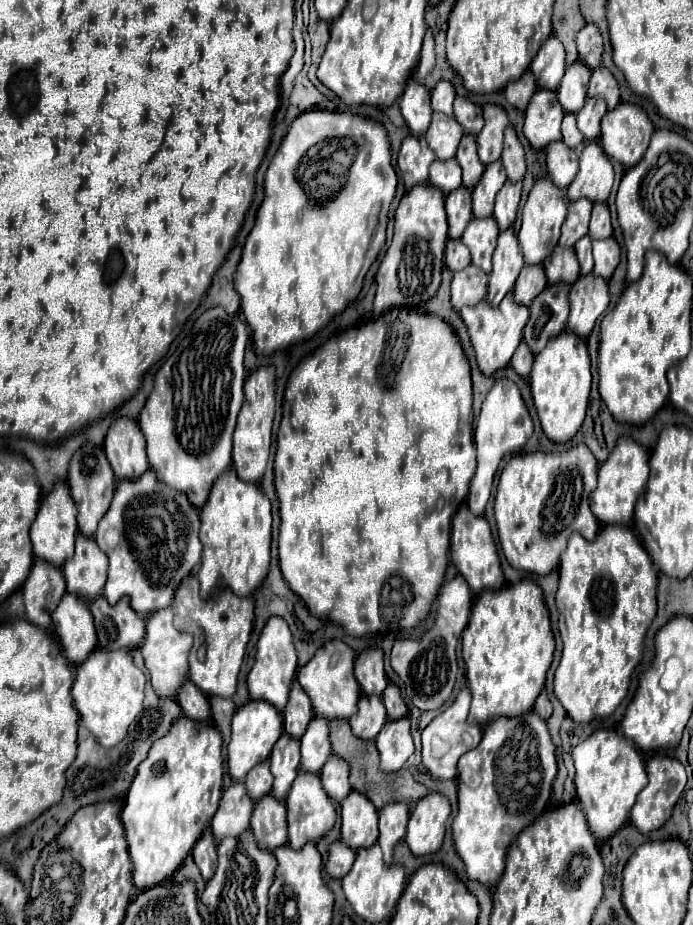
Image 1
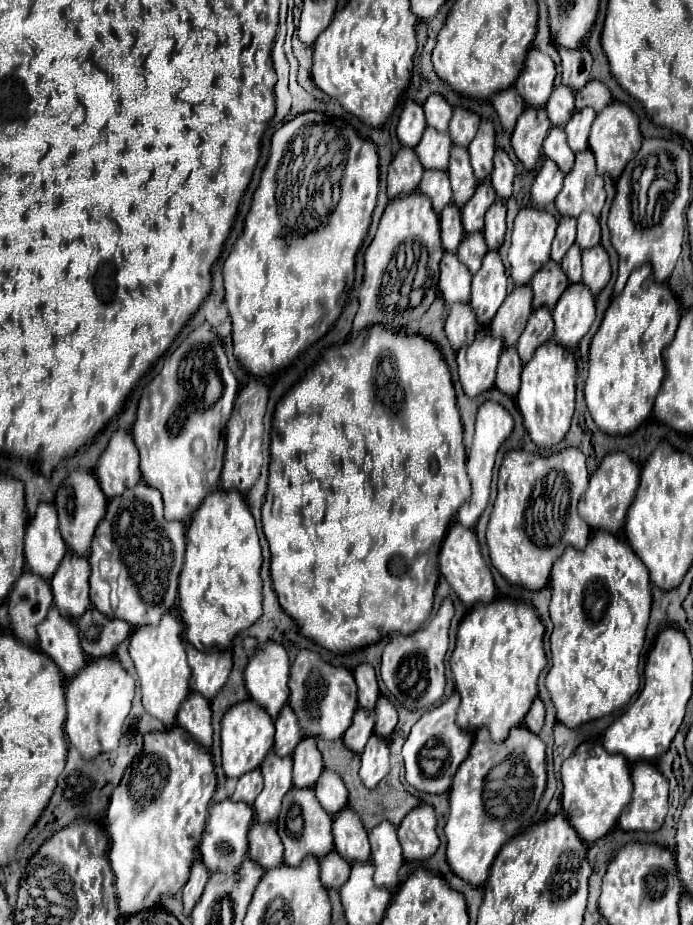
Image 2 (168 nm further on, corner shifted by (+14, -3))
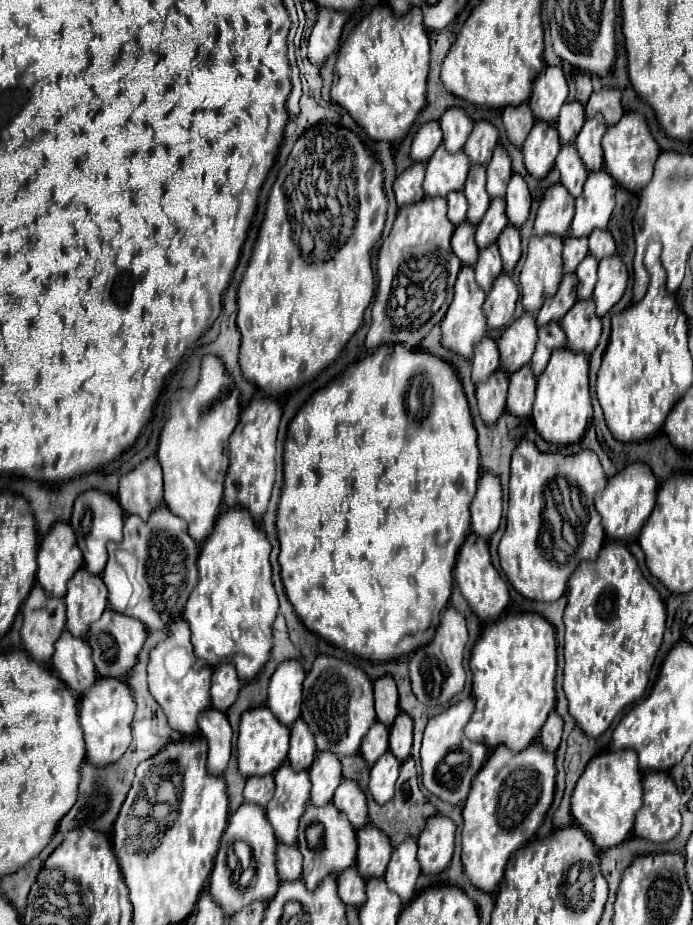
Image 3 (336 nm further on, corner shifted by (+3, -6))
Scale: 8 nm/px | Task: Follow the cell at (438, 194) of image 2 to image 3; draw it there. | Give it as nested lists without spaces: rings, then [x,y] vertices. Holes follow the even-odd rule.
[[[453,191],[447,195],[447,205],[449,205],[449,219],[457,227],[467,219],[467,199],[463,191]]]

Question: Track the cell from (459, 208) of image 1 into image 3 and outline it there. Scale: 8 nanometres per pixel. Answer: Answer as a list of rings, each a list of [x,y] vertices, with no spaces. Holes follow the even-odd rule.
[[[465,221],[463,225],[459,225],[455,229],[451,245],[453,245],[453,251],[461,259],[463,265],[473,267],[473,263],[477,263],[477,251],[479,251],[479,247],[475,243],[475,227],[469,221]]]

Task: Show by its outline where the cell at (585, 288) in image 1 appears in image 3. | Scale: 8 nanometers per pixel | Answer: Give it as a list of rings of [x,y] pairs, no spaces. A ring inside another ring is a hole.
[[[577,301],[563,317],[561,327],[567,333],[567,347],[571,351],[591,355],[601,339],[601,321],[595,315],[595,301]]]

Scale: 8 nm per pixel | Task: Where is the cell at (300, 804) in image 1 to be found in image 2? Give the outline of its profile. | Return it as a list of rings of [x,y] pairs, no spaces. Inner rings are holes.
[[[292,788],[284,796],[282,812],[278,816],[276,828],[278,828],[278,836],[284,844],[284,862],[288,866],[298,866],[302,862],[302,858],[308,856],[308,854],[312,854],[316,858],[322,858],[334,848],[334,842],[332,842],[332,816],[318,804],[312,788]],[[296,814],[302,820],[298,832],[296,832],[296,824],[294,824]]]

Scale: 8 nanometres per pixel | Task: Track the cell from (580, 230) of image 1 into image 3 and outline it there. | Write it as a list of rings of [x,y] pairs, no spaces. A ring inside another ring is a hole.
[[[567,237],[563,241],[563,271],[575,273],[577,265],[587,255],[587,237]]]

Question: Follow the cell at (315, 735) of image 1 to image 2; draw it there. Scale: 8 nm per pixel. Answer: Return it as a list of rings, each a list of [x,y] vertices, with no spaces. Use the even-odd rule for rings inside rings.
[[[306,736],[298,742],[298,748],[294,748],[292,752],[294,758],[294,768],[292,768],[292,782],[296,788],[304,788],[304,786],[314,786],[314,782],[318,780],[320,772],[324,770],[322,766],[322,756],[316,748],[314,738]]]

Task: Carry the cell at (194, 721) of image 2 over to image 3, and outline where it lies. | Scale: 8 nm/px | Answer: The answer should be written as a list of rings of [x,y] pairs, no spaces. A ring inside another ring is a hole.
[[[207,709],[199,717],[199,729],[209,741],[207,769],[211,775],[225,775],[231,759],[231,725],[225,713],[217,709]]]

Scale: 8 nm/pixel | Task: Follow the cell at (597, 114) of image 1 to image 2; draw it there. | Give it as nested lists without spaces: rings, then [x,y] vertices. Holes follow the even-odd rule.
[[[582,108],[582,110],[576,110],[574,116],[570,118],[570,122],[564,126],[568,146],[574,152],[582,152],[584,148],[588,148],[588,134],[590,134],[594,116],[596,116],[596,112],[592,108]]]

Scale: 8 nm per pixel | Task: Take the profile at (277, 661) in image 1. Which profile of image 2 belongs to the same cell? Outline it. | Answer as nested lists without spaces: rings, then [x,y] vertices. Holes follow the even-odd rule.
[[[266,642],[256,650],[244,670],[244,684],[250,698],[262,706],[272,718],[288,700],[290,660],[286,650],[276,642]]]

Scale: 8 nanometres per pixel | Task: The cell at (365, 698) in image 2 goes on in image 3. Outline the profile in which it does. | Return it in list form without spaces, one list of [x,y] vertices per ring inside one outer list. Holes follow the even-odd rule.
[[[389,675],[375,681],[375,711],[377,711],[377,721],[381,721],[385,727],[391,727],[395,717],[399,715],[397,685]]]

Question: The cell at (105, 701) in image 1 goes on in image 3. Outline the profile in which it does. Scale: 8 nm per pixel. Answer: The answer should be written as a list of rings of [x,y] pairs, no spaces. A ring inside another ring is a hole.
[[[99,677],[97,683],[93,683],[93,687],[81,699],[81,707],[79,707],[79,719],[85,733],[89,763],[93,763],[95,767],[107,767],[117,759],[121,759],[121,755],[131,743],[133,713],[135,713],[135,699],[129,685],[123,679]]]

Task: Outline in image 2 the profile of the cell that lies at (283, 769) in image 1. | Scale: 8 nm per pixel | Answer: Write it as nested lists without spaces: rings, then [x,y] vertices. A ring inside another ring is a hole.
[[[268,752],[260,766],[260,772],[264,778],[264,790],[254,802],[256,820],[276,822],[282,798],[292,788],[292,756],[280,758],[274,752]]]

